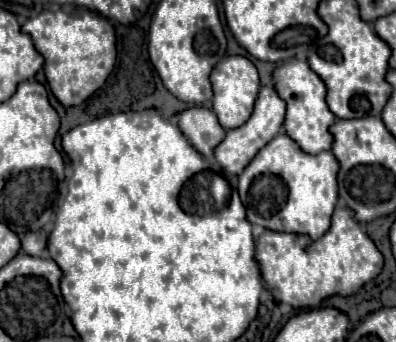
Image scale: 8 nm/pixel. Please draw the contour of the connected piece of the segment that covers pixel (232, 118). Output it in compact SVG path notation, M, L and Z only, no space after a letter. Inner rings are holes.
M226 56L224 60L220 60L220 64L216 64L216 68L212 70L212 90L214 90L214 114L220 120L220 126L224 130L232 130L242 126L254 108L254 100L258 96L258 72L254 68L254 64L244 58L244 56Z

